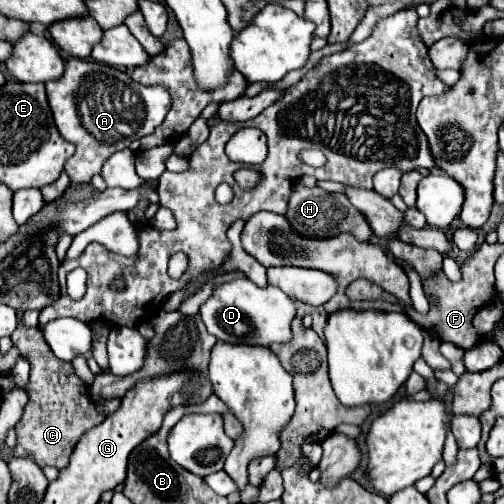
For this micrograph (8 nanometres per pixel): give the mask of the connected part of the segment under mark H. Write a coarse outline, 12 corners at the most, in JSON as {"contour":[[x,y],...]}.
{"contour":[[295,186],[287,220],[305,236],[373,236],[345,194]]}

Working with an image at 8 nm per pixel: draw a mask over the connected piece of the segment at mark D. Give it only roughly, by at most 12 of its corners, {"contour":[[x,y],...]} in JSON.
{"contour":[[249,278],[215,286],[201,306],[221,342],[291,340],[297,314],[277,286]]}

